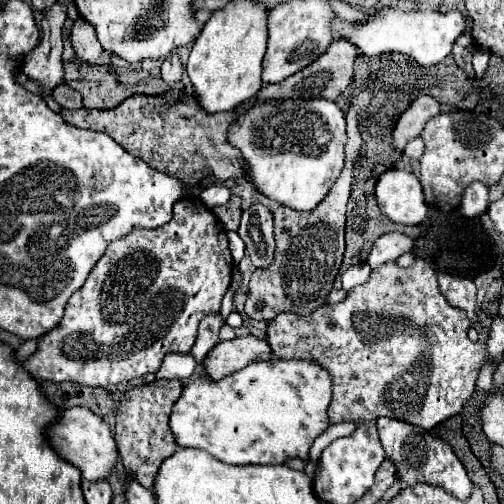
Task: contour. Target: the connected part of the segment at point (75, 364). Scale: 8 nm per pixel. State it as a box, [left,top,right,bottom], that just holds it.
[22,198,232,388]

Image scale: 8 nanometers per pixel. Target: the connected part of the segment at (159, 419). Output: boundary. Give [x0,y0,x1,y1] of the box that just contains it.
[116,380,184,490]

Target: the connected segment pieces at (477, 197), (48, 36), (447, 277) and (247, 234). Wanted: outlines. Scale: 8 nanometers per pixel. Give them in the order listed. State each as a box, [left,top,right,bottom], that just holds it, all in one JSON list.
[[460,182,488,218],[24,4,66,113],[438,272,478,324],[240,204,274,268]]

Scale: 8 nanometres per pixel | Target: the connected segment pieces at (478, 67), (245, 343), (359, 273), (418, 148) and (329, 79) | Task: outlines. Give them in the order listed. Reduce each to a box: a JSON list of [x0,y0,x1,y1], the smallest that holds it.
[[474,48,490,78],[204,334,272,378],[342,264,370,290],[404,138,424,160],[254,38,358,102]]

